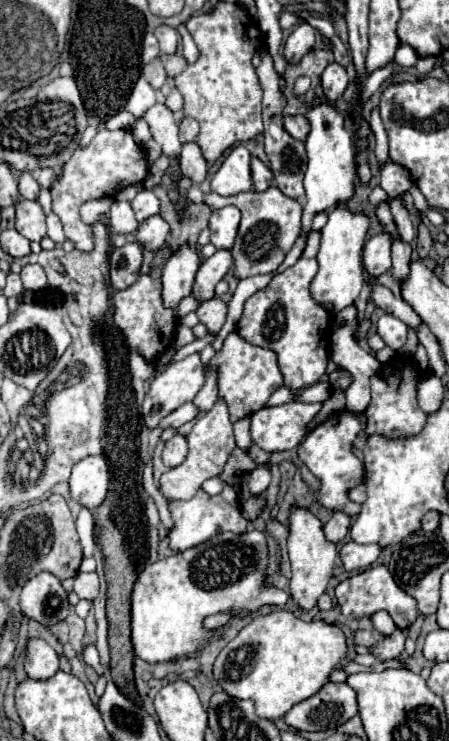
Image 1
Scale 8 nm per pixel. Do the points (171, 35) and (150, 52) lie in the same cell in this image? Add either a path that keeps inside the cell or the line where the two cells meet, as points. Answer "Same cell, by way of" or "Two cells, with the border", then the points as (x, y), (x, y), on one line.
Two cells, with the border (152, 31), (152, 34), (154, 34), (154, 36), (156, 36), (156, 38), (158, 39), (161, 55)

